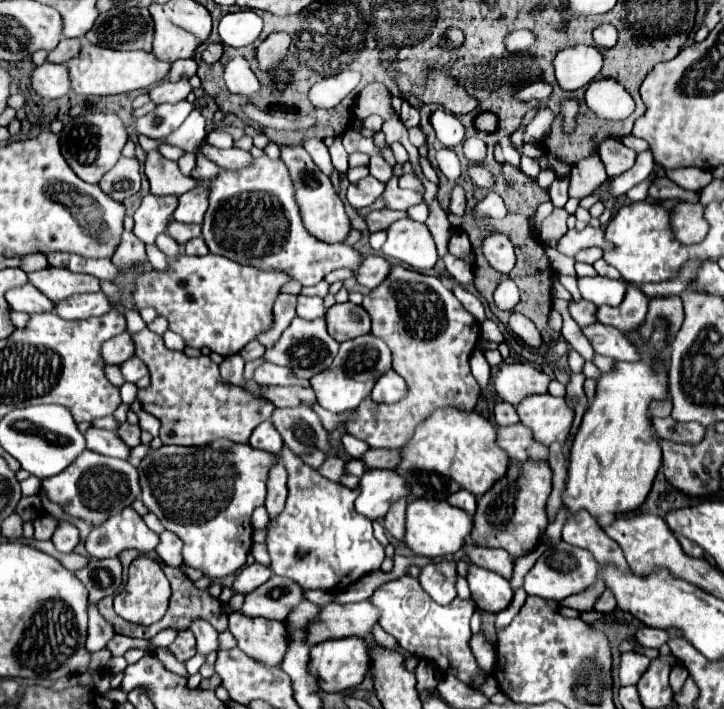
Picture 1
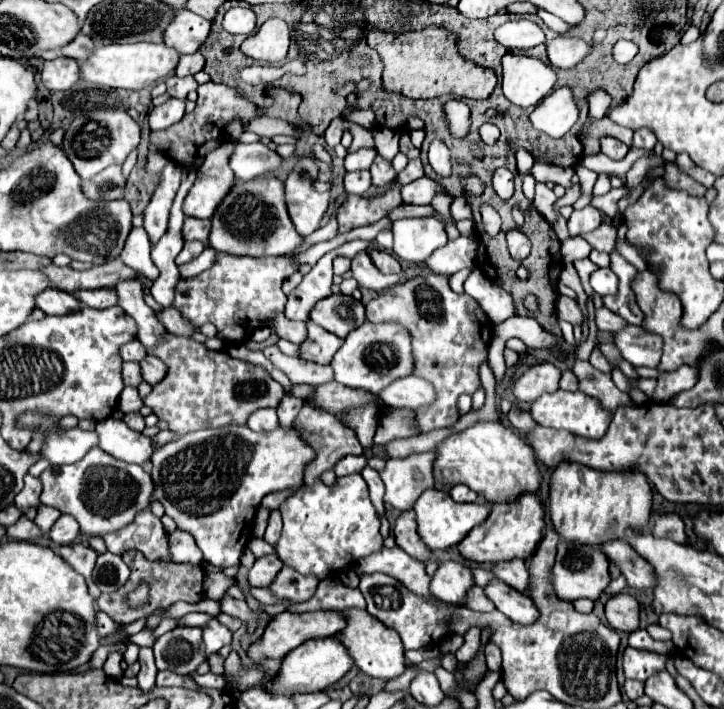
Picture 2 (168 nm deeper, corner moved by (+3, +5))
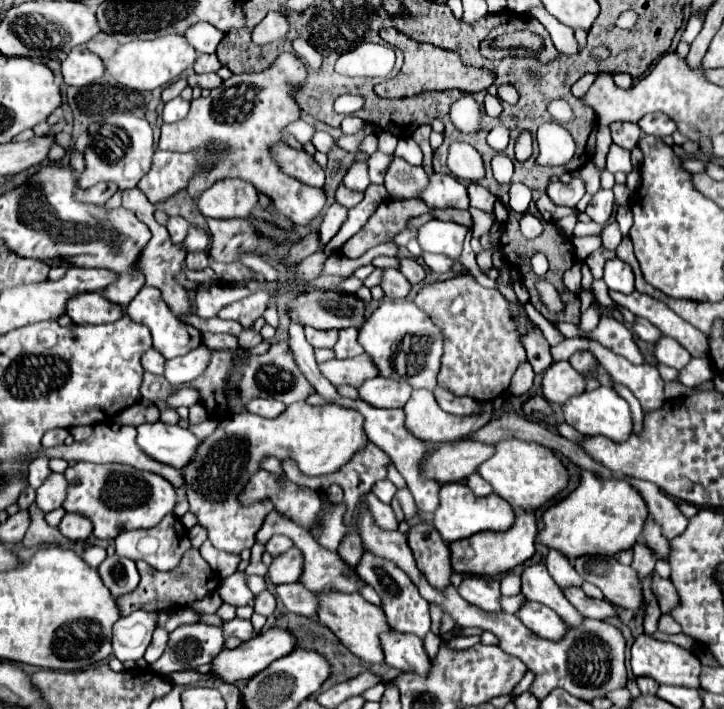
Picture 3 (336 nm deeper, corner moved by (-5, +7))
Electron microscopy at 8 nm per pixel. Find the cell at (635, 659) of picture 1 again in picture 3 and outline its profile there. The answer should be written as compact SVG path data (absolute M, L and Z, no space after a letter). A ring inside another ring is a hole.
M640 634L636 638L636 642L632 646L630 664L632 664L634 676L650 676L658 684L676 684L676 686L688 686L688 688L700 686L700 682L698 682L700 660L688 650L684 650L672 642L660 642L648 634Z

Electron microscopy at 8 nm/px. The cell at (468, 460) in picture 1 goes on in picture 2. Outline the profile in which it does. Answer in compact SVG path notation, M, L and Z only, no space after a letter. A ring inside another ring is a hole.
M478 422L460 434L448 436L436 450L434 478L438 490L450 492L456 484L466 484L482 498L492 502L516 502L522 494L536 494L542 484L542 472L532 448L516 430L496 422Z

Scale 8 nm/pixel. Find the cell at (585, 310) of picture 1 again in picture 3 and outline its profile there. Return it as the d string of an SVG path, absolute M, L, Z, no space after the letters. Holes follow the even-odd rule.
M634 318L632 322L632 332L640 338L640 340L646 340L646 342L656 342L656 338L660 338L662 334L658 332L658 328L654 324L650 324L648 320L644 318Z

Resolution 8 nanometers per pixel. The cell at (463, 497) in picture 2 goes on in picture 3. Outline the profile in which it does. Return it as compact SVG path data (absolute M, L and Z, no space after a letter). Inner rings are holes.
M472 474L472 476L468 476L466 478L466 486L474 492L474 496L488 496L488 494L492 494L492 488L490 488L490 484L486 482L486 480L482 480L478 474Z

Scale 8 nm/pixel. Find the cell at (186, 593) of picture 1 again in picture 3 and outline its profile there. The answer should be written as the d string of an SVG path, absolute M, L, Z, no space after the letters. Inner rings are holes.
M190 548L184 554L180 566L172 572L160 572L146 562L136 562L136 566L138 566L138 572L140 572L138 588L130 594L124 594L124 596L116 598L116 604L118 604L118 610L120 610L122 616L128 616L134 610L160 612L160 610L170 610L170 608L176 608L176 606L184 606L192 600L198 600L198 598L206 596L208 592L212 592L212 584L218 584L214 570L208 566L208 562L200 556L200 552L196 548Z

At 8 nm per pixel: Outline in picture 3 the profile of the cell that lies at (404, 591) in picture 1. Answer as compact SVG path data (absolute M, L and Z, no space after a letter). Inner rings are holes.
M364 552L360 564L356 566L360 578L370 584L382 598L382 610L388 616L388 622L392 624L392 628L396 632L402 634L414 634L420 640L424 640L424 636L430 632L432 626L432 618L430 618L430 604L418 594L418 588L412 584L412 580L392 562L382 560L378 556L372 556L368 552Z

